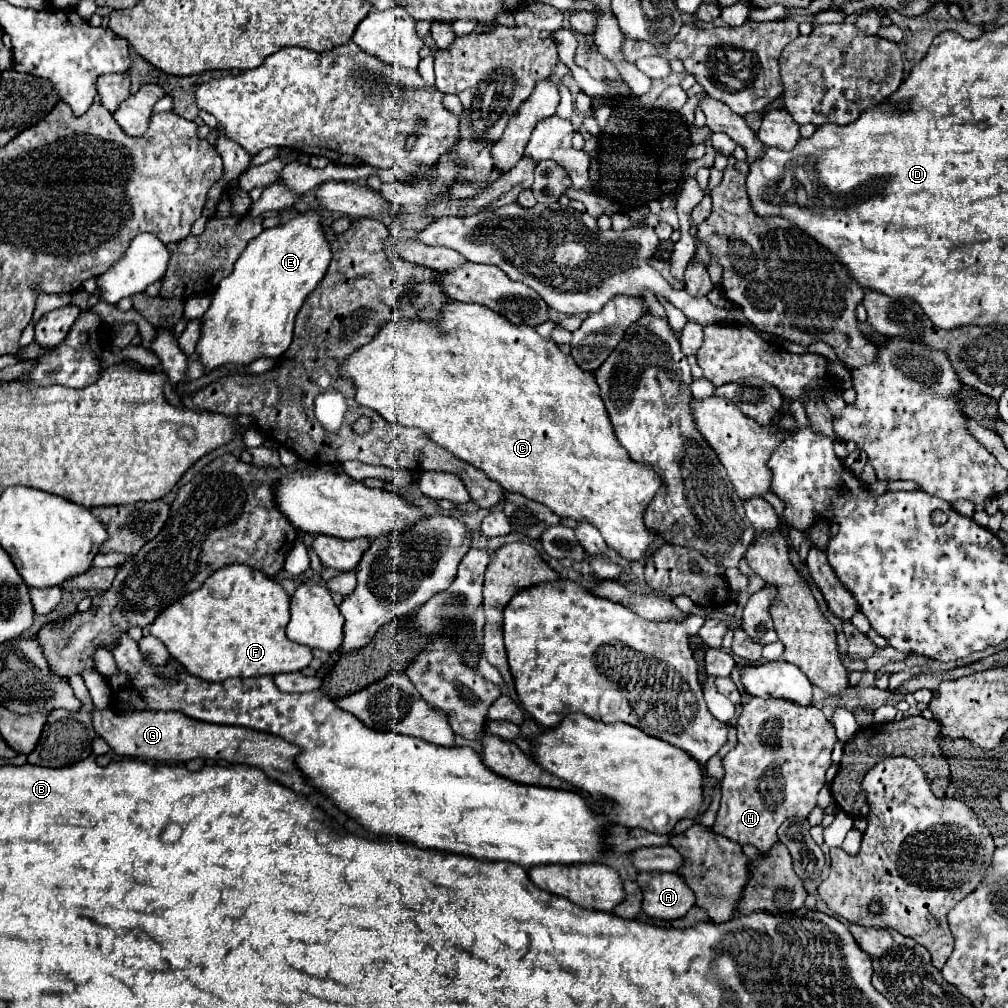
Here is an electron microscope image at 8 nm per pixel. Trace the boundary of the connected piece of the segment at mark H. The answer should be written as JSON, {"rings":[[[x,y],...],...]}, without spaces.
{"rings":[[[759,700],[745,704],[737,720],[737,746],[723,758],[725,776],[721,778],[721,806],[713,830],[721,836],[745,846],[751,844],[759,852],[767,852],[777,842],[777,828],[789,816],[807,816],[817,806],[817,794],[825,784],[825,772],[831,766],[831,752],[837,742],[833,724],[815,706],[799,706],[791,700]]]}

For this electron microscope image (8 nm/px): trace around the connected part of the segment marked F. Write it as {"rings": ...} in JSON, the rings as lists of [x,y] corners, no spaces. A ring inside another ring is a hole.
{"rings":[[[229,564],[213,572],[207,582],[185,596],[183,600],[165,608],[151,624],[149,632],[159,638],[169,654],[189,672],[207,682],[223,682],[235,676],[273,676],[273,674],[289,674],[299,672],[313,660],[311,648],[299,646],[297,642],[289,640],[285,634],[285,626],[289,624],[289,596],[269,576],[259,570],[253,570],[243,564]]]}

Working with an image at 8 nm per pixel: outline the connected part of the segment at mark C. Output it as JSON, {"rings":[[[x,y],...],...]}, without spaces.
{"rings":[[[451,302],[443,308],[439,324],[389,322],[369,344],[343,362],[341,376],[355,382],[355,400],[361,406],[381,412],[393,424],[421,428],[453,456],[499,482],[503,490],[541,502],[561,518],[591,522],[625,560],[641,560],[659,538],[655,530],[647,530],[643,514],[663,486],[661,478],[651,472],[649,464],[631,460],[615,438],[595,376],[581,370],[569,354],[563,354],[553,340],[541,338],[533,328],[515,326],[481,304]]]}

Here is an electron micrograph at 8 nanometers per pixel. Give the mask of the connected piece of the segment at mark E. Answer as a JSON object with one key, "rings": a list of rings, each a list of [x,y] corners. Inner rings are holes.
{"rings":[[[307,210],[251,240],[233,272],[219,282],[213,302],[203,314],[205,324],[195,352],[205,370],[227,362],[251,364],[261,356],[279,358],[291,344],[297,312],[327,272],[329,262],[331,250],[317,210]]]}

